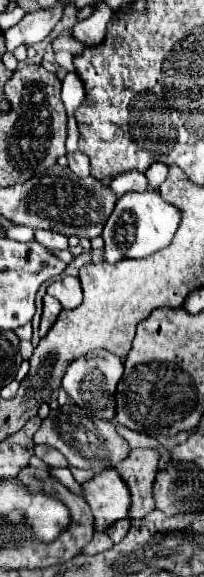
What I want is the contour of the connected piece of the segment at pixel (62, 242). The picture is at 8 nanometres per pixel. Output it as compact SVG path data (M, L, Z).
M34 230L34 240L40 242L44 248L68 250L68 238L54 230Z

